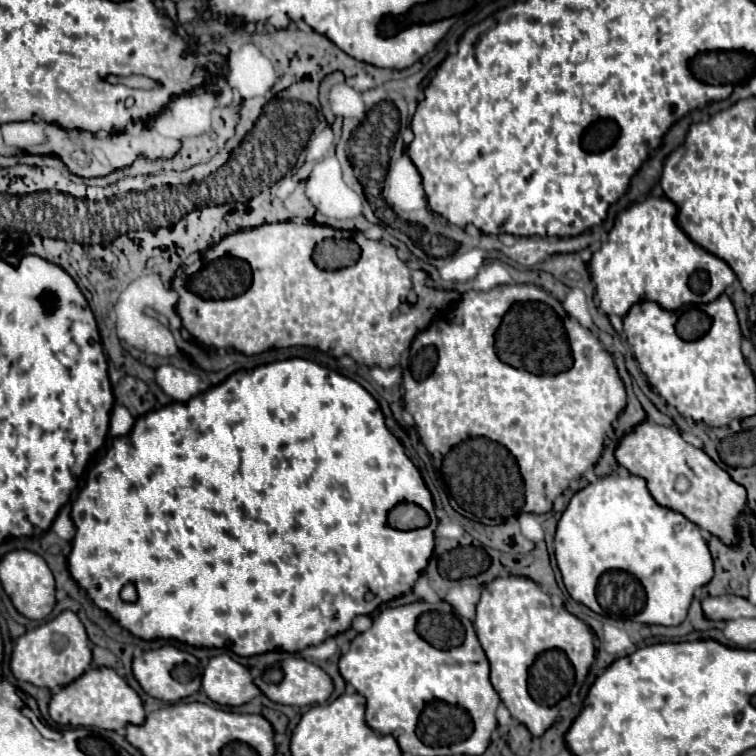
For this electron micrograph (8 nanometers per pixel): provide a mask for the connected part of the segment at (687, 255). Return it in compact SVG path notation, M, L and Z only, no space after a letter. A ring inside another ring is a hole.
M646 198L618 214L608 240L592 254L590 272L596 286L598 308L624 318L632 304L652 300L666 310L682 304L716 300L734 280L732 268L694 244L676 222L678 208L668 198Z

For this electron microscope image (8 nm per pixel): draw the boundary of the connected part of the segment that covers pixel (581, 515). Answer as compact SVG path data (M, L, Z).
M628 472L600 478L572 496L558 522L554 554L566 590L574 600L598 614L642 624L678 626L688 614L694 590L706 586L714 576L712 556L698 526L686 516L658 506L646 488L646 480Z

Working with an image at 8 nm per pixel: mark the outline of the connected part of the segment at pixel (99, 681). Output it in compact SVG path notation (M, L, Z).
M90 668L78 680L64 686L52 696L50 716L60 726L98 726L104 730L120 730L128 724L142 724L146 714L140 696L114 668Z

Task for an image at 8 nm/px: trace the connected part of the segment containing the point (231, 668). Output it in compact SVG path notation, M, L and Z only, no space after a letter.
M228 654L214 656L204 670L202 690L210 700L224 706L240 706L260 694L250 670Z

